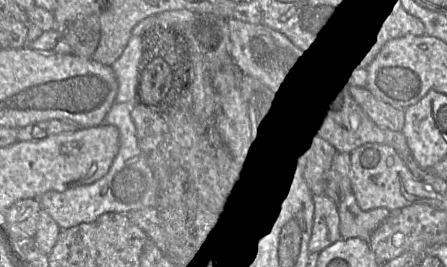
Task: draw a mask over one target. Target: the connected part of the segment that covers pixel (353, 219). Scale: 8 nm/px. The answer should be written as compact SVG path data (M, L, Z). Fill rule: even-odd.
M347 193L337 204L339 231L342 239L361 238L368 242L374 230L386 219L390 210L379 207L368 211L359 208L353 193Z

